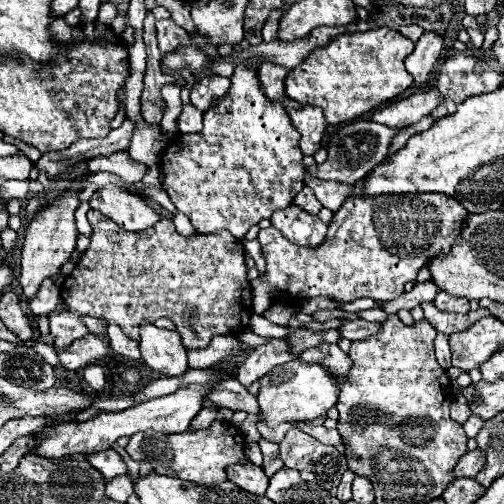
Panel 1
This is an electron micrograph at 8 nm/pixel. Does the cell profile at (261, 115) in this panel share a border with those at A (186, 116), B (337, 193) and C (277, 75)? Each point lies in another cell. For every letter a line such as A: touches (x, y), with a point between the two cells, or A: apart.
A: touches (197, 131)
B: touches (302, 179)
C: touches (266, 94)

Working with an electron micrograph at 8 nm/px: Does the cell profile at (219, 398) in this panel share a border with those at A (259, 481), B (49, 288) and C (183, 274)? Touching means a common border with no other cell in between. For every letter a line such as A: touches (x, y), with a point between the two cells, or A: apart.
A: apart
B: apart
C: apart

